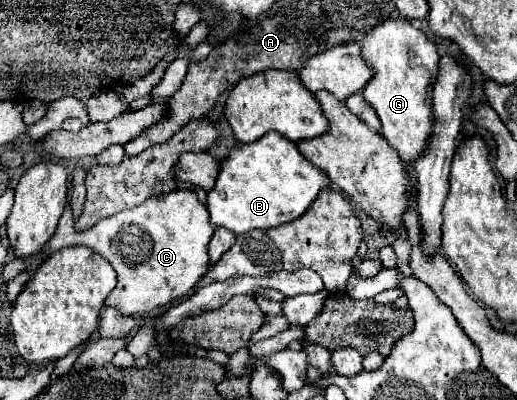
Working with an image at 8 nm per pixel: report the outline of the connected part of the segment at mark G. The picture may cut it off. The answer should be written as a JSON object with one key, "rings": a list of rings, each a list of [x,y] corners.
{"rings":[[[382,17],[362,39],[362,59],[372,69],[372,83],[362,91],[364,99],[382,121],[382,135],[400,153],[402,161],[412,163],[426,147],[432,125],[432,85],[438,73],[438,47],[408,19]]]}

